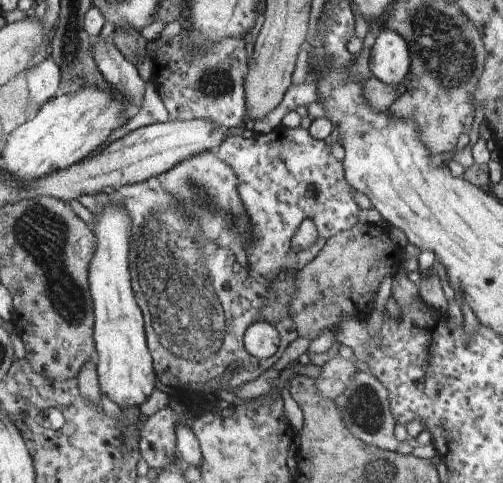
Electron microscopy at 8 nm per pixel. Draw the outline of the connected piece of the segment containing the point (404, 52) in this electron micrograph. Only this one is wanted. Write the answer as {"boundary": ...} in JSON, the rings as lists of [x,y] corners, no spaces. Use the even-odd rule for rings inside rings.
{"boundary":[[[382,27],[370,52],[372,76],[385,84],[399,84],[409,78],[411,52],[407,41],[394,30]]]}

